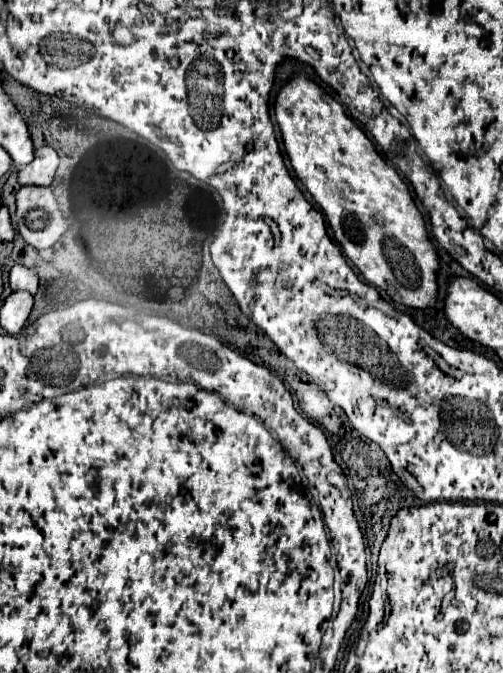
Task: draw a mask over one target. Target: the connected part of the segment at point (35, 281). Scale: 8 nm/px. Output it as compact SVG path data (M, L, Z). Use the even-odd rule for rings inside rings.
M15 264L9 272L9 286L11 286L11 290L27 290L27 292L35 294L37 286L39 286L39 278L37 278L35 270L31 270L23 264Z

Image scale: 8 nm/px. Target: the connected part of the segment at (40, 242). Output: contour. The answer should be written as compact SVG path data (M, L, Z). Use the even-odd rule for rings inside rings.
M43 186L19 188L15 222L23 240L37 250L53 246L67 230L51 188Z

